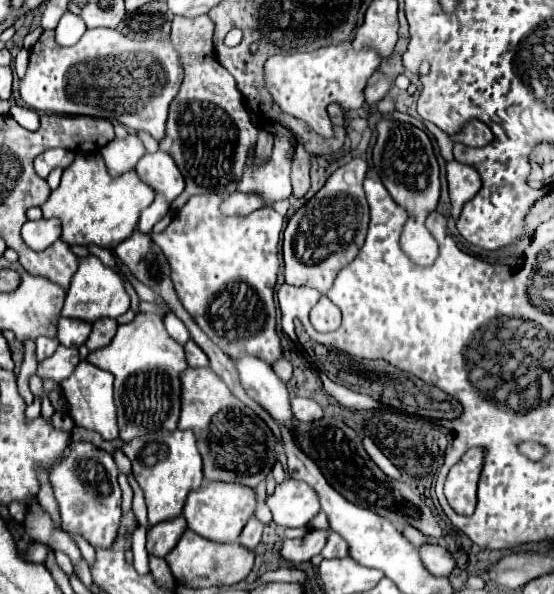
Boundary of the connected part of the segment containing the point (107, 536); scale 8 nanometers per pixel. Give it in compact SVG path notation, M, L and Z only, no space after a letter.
M70 439L66 455L54 467L50 481L60 507L62 529L84 535L94 547L110 547L116 539L122 515L122 489L118 485L118 467L114 457L88 441Z

